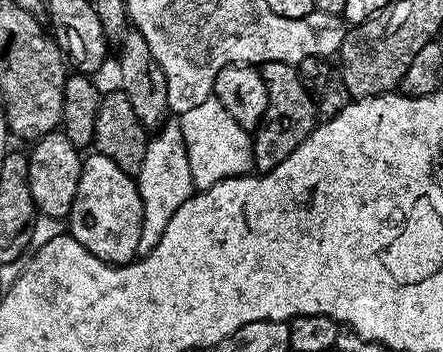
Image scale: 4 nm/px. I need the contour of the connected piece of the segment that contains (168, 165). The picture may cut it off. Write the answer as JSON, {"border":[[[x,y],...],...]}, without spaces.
{"border":[[[165,121],[150,139],[146,146],[146,158],[142,158],[142,170],[135,177],[136,188],[142,198],[142,238],[140,252],[147,254],[158,246],[158,238],[162,238],[162,230],[174,218],[174,210],[182,206],[193,194],[192,175],[190,174],[190,158],[186,154],[185,138],[179,121]]]}

